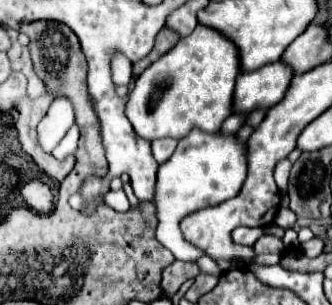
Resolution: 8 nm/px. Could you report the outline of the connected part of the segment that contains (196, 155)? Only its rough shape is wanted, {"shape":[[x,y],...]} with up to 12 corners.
{"shape":[[191,130],[157,172],[157,238],[205,256],[183,216],[233,198],[247,176],[235,134]]}

